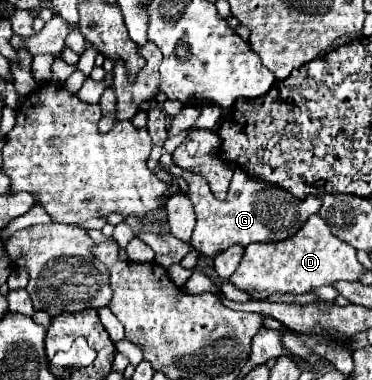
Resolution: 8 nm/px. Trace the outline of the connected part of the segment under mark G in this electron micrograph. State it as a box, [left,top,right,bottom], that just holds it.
[166,166,320,256]

